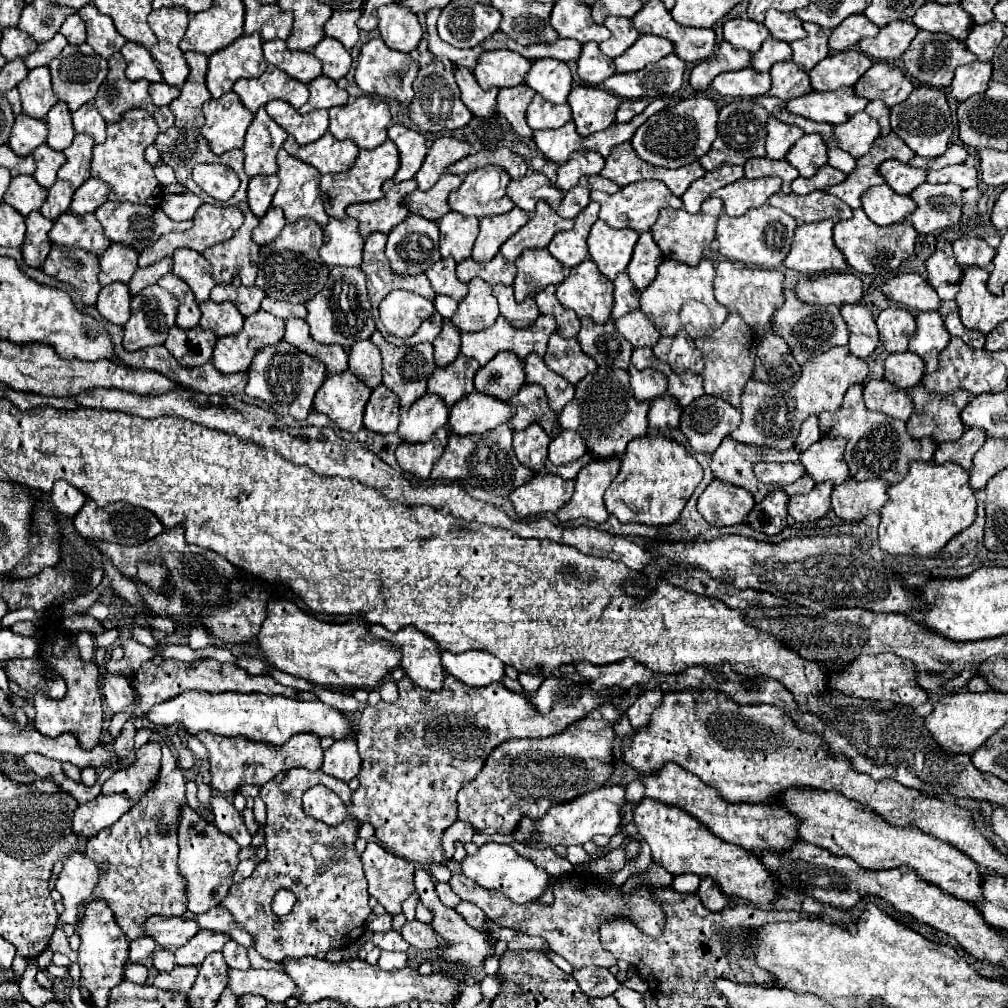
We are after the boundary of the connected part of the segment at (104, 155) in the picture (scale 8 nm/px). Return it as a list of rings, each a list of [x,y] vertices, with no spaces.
[[[133,108],[131,112],[123,114],[121,120],[107,124],[107,140],[93,148],[93,162],[91,162],[91,176],[101,178],[109,184],[109,200],[113,202],[137,202],[159,206],[163,198],[163,188],[155,180],[153,166],[145,160],[145,148],[153,144],[159,128],[153,116],[147,110]]]

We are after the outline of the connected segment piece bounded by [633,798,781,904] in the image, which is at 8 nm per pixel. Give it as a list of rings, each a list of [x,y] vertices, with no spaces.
[[[643,798],[641,804],[635,806],[633,820],[641,838],[651,846],[653,860],[673,876],[689,872],[701,878],[709,876],[721,886],[727,896],[739,896],[751,900],[753,904],[769,904],[781,894],[775,876],[763,866],[757,854],[723,842],[689,812],[679,810],[677,806],[667,806],[653,798]]]

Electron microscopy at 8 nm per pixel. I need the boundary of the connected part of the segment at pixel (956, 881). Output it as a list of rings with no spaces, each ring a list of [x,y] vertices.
[[[795,788],[781,798],[781,806],[793,812],[803,822],[799,826],[801,840],[825,848],[833,856],[849,856],[859,866],[869,870],[911,866],[923,880],[937,884],[941,890],[971,904],[983,902],[981,882],[985,872],[981,872],[979,864],[963,852],[959,852],[955,846],[915,826],[891,826],[879,814],[871,812],[867,806],[855,800],[847,800],[839,792],[811,792]]]

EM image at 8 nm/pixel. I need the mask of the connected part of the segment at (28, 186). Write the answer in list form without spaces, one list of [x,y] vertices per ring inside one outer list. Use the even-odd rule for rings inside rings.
[[[17,176],[11,180],[3,200],[15,210],[19,210],[23,216],[29,216],[29,212],[41,208],[45,198],[47,198],[47,190],[41,188],[33,176]]]

